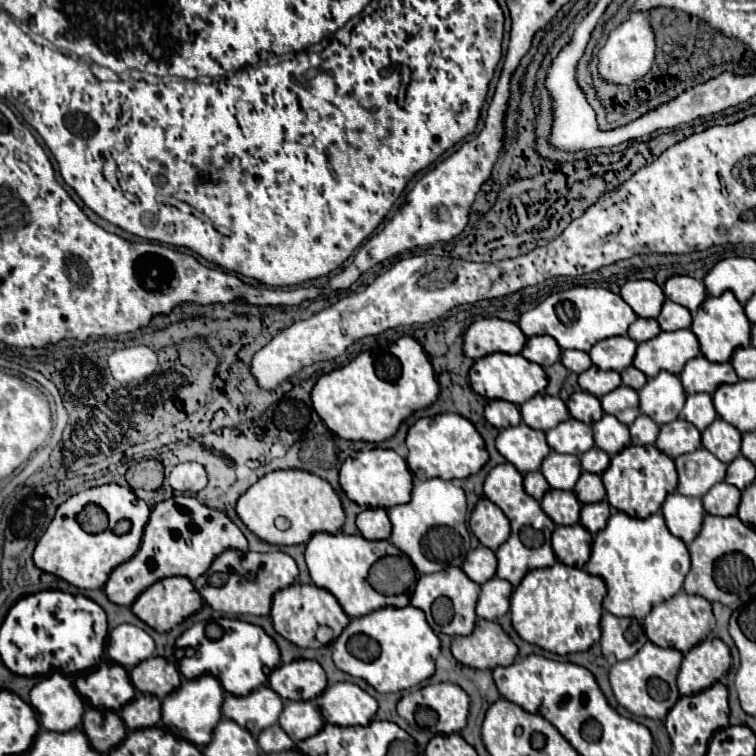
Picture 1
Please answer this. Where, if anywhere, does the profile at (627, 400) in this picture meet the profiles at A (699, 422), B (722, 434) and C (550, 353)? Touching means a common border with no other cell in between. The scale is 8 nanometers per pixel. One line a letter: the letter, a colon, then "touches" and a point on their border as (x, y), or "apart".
A: apart
B: apart
C: apart

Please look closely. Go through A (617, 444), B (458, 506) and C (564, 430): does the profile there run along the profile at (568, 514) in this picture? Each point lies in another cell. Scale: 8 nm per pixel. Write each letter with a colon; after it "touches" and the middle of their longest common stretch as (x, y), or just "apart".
A: apart
B: apart
C: apart

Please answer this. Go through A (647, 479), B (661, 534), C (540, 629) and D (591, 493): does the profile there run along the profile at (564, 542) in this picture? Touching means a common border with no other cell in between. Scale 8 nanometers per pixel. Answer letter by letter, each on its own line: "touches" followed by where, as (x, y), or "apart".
A: apart
B: touches (590, 552)
C: touches (570, 565)
D: apart

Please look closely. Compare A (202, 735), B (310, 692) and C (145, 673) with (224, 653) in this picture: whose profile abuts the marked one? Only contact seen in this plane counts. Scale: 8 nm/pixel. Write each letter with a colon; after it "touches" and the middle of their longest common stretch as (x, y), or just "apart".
A: touches (211, 676)
B: touches (270, 673)
C: touches (179, 670)

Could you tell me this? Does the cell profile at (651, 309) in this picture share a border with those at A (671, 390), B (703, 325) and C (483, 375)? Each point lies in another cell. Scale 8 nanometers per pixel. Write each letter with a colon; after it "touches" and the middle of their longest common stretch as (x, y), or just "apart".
A: apart
B: apart
C: apart

